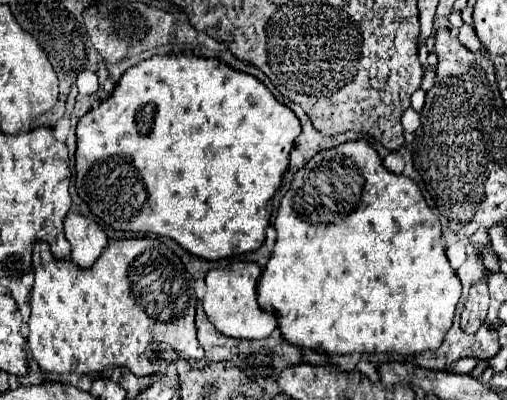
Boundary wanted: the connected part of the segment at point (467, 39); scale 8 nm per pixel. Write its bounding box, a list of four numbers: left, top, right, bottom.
[458,24,482,52]

